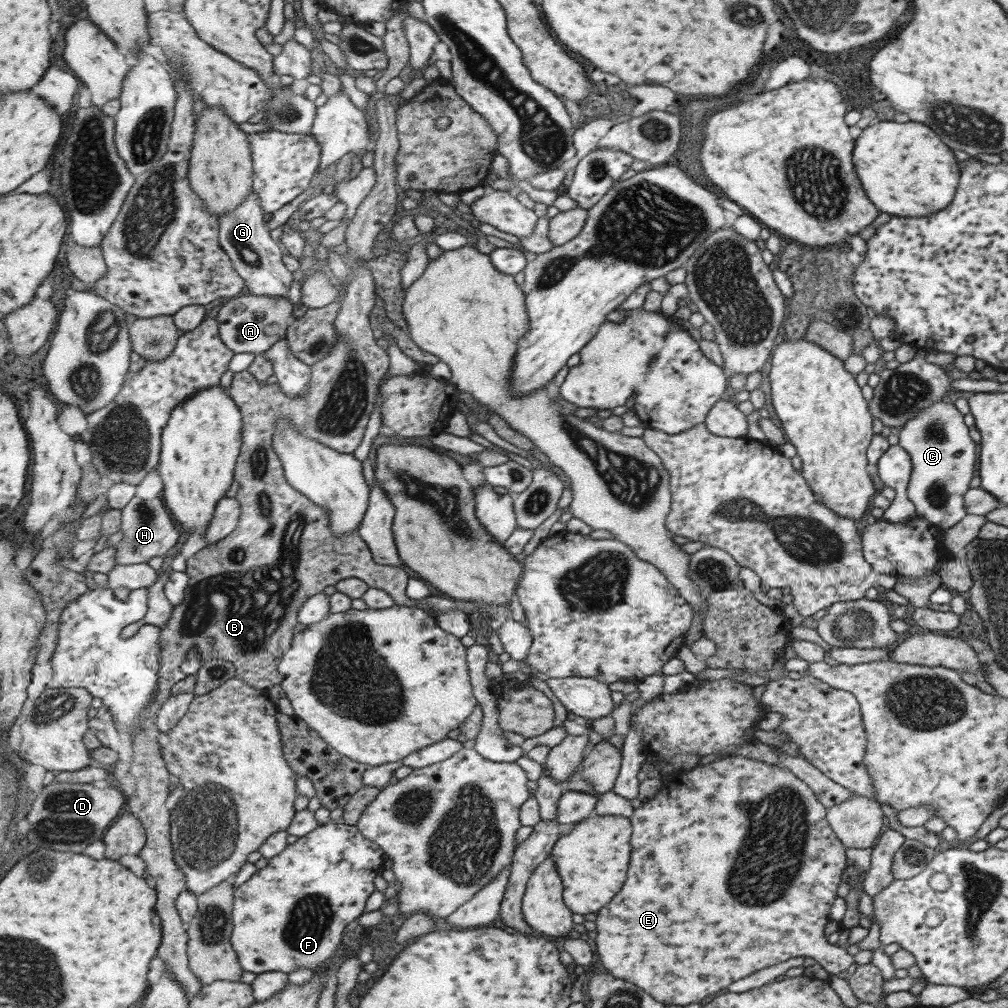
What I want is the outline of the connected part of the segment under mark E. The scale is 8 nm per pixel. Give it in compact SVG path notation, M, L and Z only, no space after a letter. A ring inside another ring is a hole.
M731 755L715 759L701 767L695 766L688 771L674 771L669 774L659 793L634 810L631 818L634 826L632 859L626 884L614 900L597 913L596 951L605 970L613 977L637 985L659 1002L682 1007L701 1002L707 996L728 987L735 980L745 978L745 974L757 972L761 968L785 962L790 958L800 956L811 958L829 976L845 971L854 962L854 958L847 954L843 946L837 947L827 943L826 935L823 933L825 924L830 920L829 908L836 897L837 884L846 867L845 848L833 834L825 815L826 808L815 798L813 791L792 771L780 769L779 765L767 765ZM773 832L781 848L779 850L781 858L777 856L777 862L773 862Z

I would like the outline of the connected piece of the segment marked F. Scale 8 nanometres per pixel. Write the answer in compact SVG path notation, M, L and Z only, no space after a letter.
M329 822L275 855L234 894L232 945L245 972L255 975L325 969L341 946L343 930L365 912L386 851L357 825Z

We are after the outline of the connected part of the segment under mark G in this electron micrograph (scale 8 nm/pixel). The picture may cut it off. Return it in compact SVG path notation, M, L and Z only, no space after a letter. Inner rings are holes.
M252 190L247 200L233 212L219 217L220 242L234 262L235 270L247 282L244 294L255 296L287 296L295 276L284 263L286 253L280 240L273 240L267 229L268 214L263 210L258 194Z

